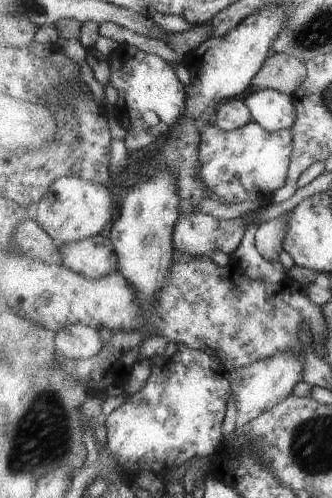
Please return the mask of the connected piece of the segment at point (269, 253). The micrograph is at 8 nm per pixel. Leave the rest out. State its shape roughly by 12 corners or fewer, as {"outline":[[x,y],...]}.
{"outline":[[288,210],[258,228],[258,252],[280,260],[288,230]]}

